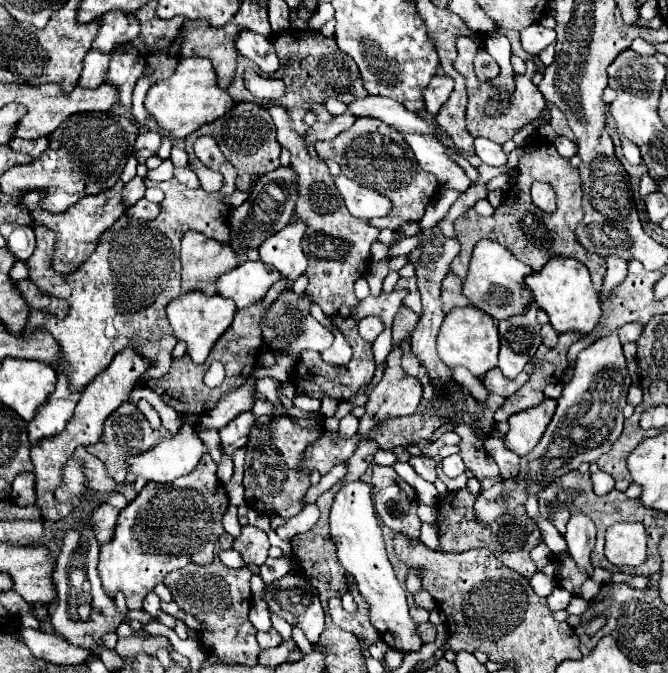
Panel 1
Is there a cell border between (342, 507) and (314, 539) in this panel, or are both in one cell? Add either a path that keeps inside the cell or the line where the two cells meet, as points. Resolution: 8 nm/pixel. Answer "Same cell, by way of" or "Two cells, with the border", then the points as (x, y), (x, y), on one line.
Two cells, with the border (342, 483), (341, 489), (338, 489), (338, 494), (334, 497), (334, 502), (330, 509), (330, 535), (337, 549), (339, 562), (345, 568), (348, 576)

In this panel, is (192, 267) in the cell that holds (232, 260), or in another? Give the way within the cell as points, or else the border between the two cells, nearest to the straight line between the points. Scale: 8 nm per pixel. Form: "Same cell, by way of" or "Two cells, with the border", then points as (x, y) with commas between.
Same cell, by way of (212, 265)

